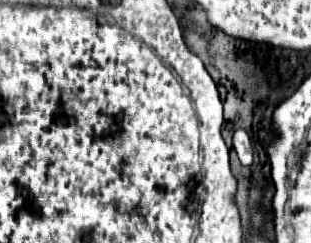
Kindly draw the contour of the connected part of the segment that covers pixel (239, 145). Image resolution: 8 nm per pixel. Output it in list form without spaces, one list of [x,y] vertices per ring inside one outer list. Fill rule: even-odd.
[[[244,130],[234,132],[234,150],[244,166],[250,166],[254,161],[254,149],[251,137]]]

